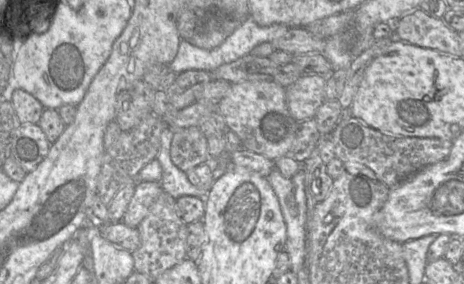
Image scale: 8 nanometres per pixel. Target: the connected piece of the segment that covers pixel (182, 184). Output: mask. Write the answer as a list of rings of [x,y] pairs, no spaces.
[[[167,127],[163,129],[160,139],[160,149],[156,159],[162,167],[161,185],[165,192],[176,200],[181,196],[199,197],[206,203],[209,192],[202,191],[189,181],[186,172],[180,170],[171,160],[171,143],[174,131]]]

